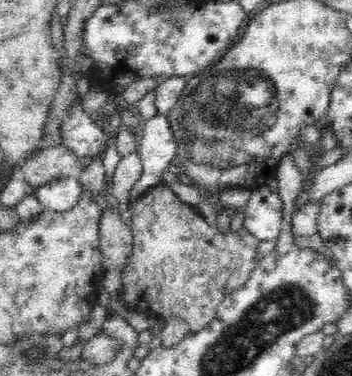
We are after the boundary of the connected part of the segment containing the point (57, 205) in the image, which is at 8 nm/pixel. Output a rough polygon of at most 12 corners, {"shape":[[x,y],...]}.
{"shape":[[77,175],[43,184],[35,195],[50,212],[79,203]]}

